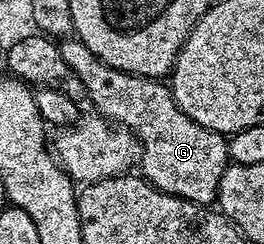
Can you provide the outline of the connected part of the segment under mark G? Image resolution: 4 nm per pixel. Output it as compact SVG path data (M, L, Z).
M66 37L58 43L60 57L64 57L67 65L72 65L76 77L84 81L86 99L93 110L102 118L127 127L138 139L140 148L140 174L142 178L169 195L187 199L199 205L210 205L218 198L220 177L224 177L224 169L228 166L228 139L218 131L204 129L204 125L196 125L180 105L176 105L174 95L162 79L149 79L143 75L133 75L127 71L116 69L96 57L88 45L84 45L77 37Z

